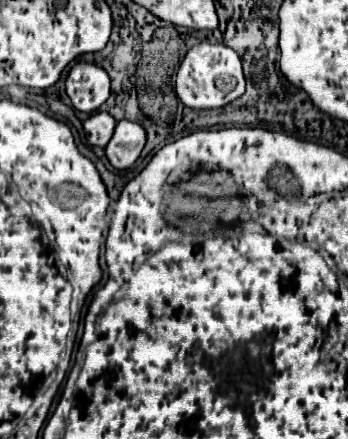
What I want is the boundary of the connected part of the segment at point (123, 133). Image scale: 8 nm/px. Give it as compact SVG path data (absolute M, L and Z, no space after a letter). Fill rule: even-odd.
M120 120L116 124L114 136L106 144L104 152L106 152L108 162L114 168L124 170L124 168L130 168L138 160L144 144L146 144L144 128L140 124L136 124L136 122Z

